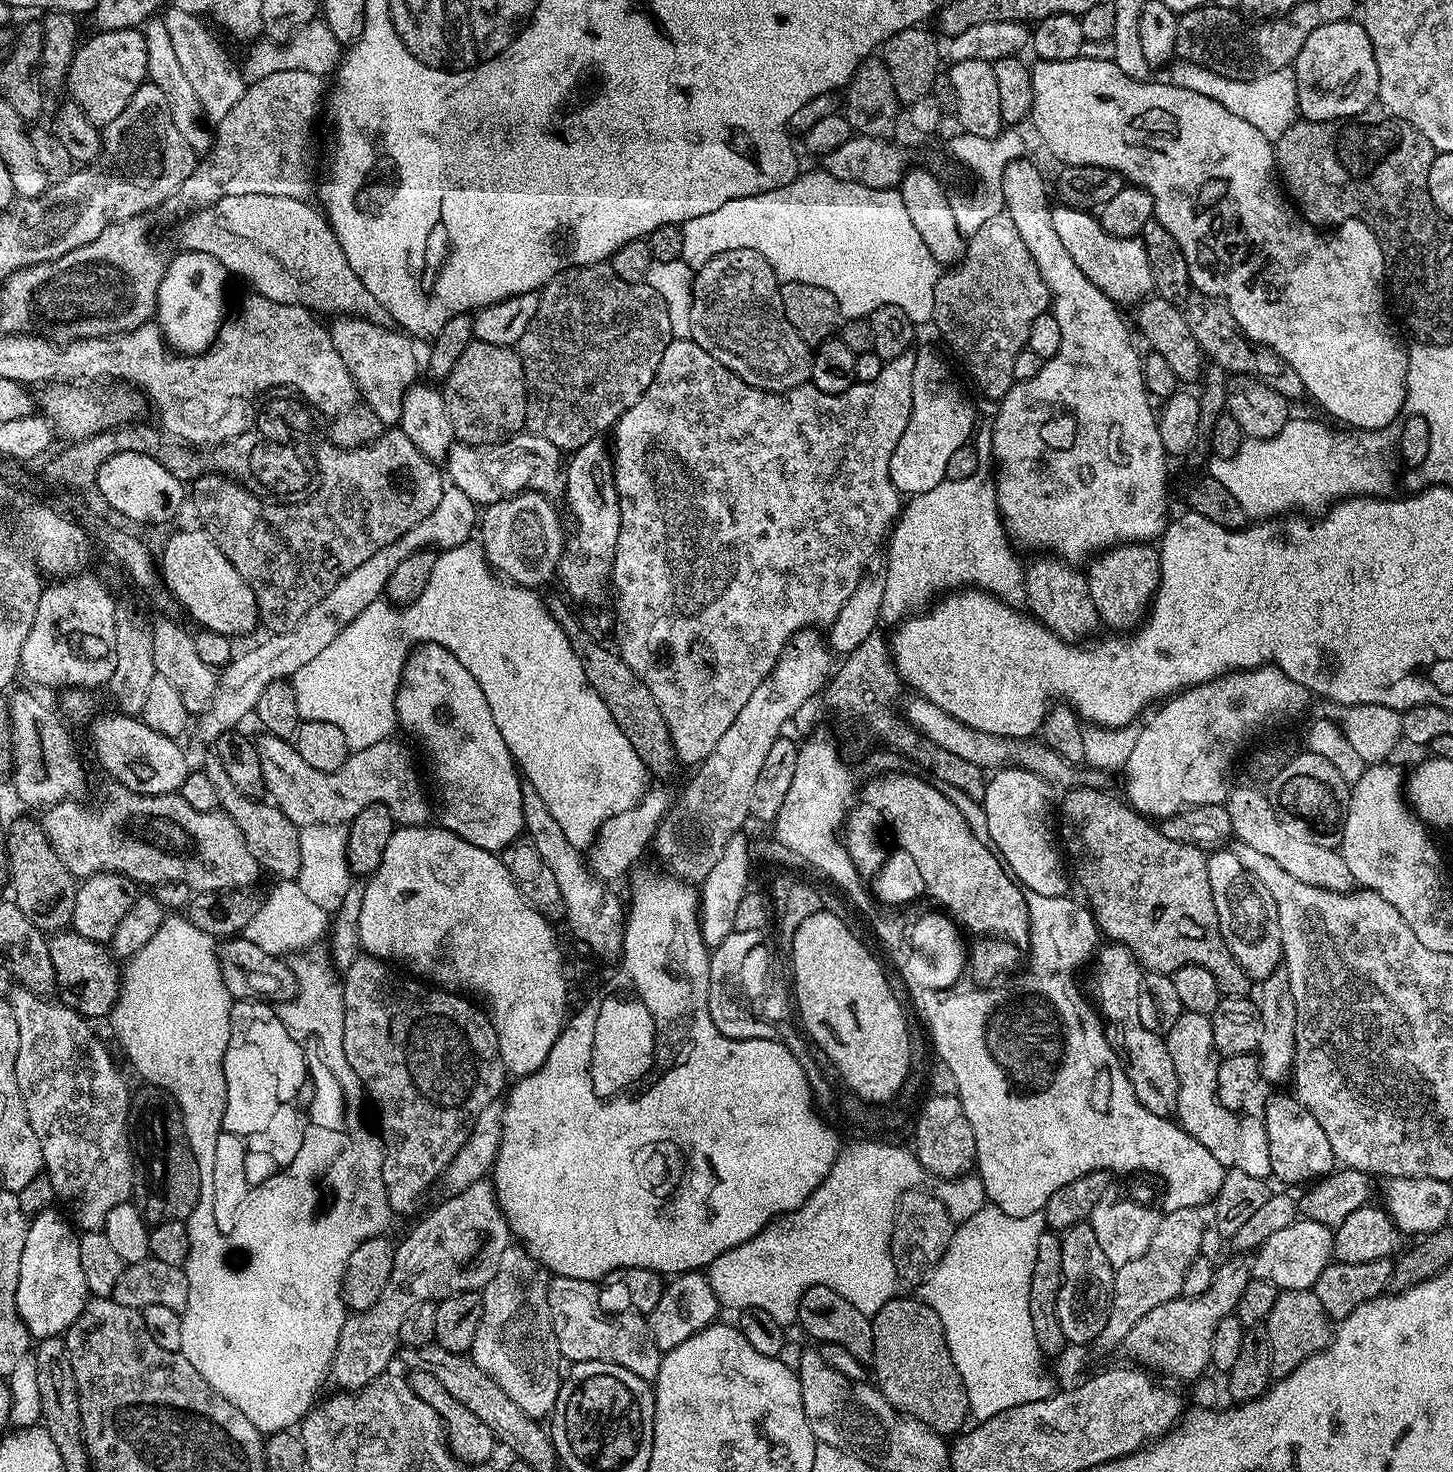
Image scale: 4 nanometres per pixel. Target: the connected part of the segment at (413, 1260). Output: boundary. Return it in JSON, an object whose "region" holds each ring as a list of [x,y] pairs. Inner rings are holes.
{"region":[[[487,1179],[466,1186],[466,1190],[451,1193],[401,1244],[395,1245],[396,1257],[394,1270],[390,1274],[390,1282],[386,1282],[381,1297],[371,1306],[370,1310],[351,1313],[344,1321],[339,1335],[338,1350],[332,1361],[330,1378],[343,1391],[356,1391],[368,1385],[374,1378],[383,1375],[391,1360],[395,1361],[401,1347],[400,1331],[402,1322],[419,1304],[439,1302],[454,1294],[463,1292],[480,1292],[498,1274],[498,1262],[502,1262],[502,1254],[510,1246],[508,1219],[496,1200],[496,1191]]]}

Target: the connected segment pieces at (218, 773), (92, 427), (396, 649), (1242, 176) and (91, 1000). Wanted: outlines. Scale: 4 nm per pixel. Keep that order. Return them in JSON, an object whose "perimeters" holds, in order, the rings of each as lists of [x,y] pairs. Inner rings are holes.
{"perimeters":[[[[208,754],[202,764],[202,771],[206,774],[206,778],[210,778],[210,782],[214,785],[214,790],[218,790],[218,802],[220,808],[228,817],[236,823],[238,830],[242,830],[242,838],[246,838],[246,846],[250,846],[250,854],[254,854],[254,858],[260,863],[261,869],[265,873],[273,872],[274,877],[281,880],[296,880],[299,874],[299,864],[302,862],[301,851],[299,849],[299,836],[301,829],[297,828],[294,822],[290,822],[290,818],[286,818],[286,814],[282,814],[282,810],[277,808],[271,802],[259,804],[259,799],[244,796],[242,790],[238,790],[234,786],[234,782],[230,782],[230,778],[226,778],[226,770],[222,766],[222,762],[215,754]]],[[[52,382],[41,396],[38,396],[38,404],[43,415],[48,417],[53,429],[65,436],[65,441],[73,442],[88,439],[92,435],[98,435],[104,429],[118,428],[121,425],[130,425],[137,419],[136,416],[146,408],[146,400],[139,391],[128,386],[112,386],[109,392],[101,396],[95,396],[91,387],[77,386],[72,382]]],[[[476,542],[443,549],[437,555],[434,568],[431,570],[430,580],[426,584],[426,590],[422,590],[422,594],[413,604],[393,606],[387,599],[376,600],[370,606],[366,606],[366,610],[362,610],[362,614],[358,614],[348,626],[342,629],[334,638],[334,642],[330,642],[330,646],[326,646],[326,650],[321,650],[311,662],[306,662],[306,666],[302,666],[302,670],[298,670],[290,677],[294,686],[294,694],[298,694],[298,714],[301,721],[334,722],[334,726],[338,726],[338,730],[342,730],[342,735],[346,737],[348,747],[352,750],[374,746],[374,742],[389,739],[395,733],[392,731],[397,731],[398,728],[396,691],[400,689],[400,682],[404,675],[404,663],[411,656],[412,649],[422,644],[440,644],[444,648],[450,649],[458,658],[458,662],[462,662],[462,666],[466,666],[466,670],[470,670],[470,674],[476,679],[478,686],[482,686],[482,694],[486,694],[486,702],[490,702],[490,714],[494,714],[494,722],[498,722],[498,730],[502,734],[506,746],[511,750],[512,757],[516,759],[517,765],[522,769],[527,783],[532,784],[534,790],[538,790],[538,794],[542,794],[542,802],[546,802],[546,810],[550,810],[550,814],[554,814],[554,818],[558,818],[558,826],[562,830],[562,834],[566,834],[568,841],[576,848],[587,849],[607,819],[630,810],[648,792],[650,788],[648,768],[642,762],[642,758],[638,758],[634,746],[630,746],[626,734],[622,734],[622,730],[618,730],[618,722],[614,722],[610,710],[606,710],[606,702],[602,702],[602,698],[596,693],[594,686],[590,686],[590,682],[586,682],[582,662],[578,662],[578,654],[574,654],[574,650],[570,646],[570,638],[566,638],[562,626],[548,612],[541,593],[530,588],[522,588],[519,584],[511,583],[497,576],[489,568],[488,561],[484,559],[483,547]]],[[[1083,58],[1066,62],[1036,60],[1031,65],[1031,70],[1034,102],[1030,124],[1036,127],[1036,132],[1040,135],[1041,142],[1048,147],[1050,155],[1057,156],[1061,160],[1059,163],[1064,166],[1077,164],[1078,166],[1102,166],[1106,170],[1114,170],[1123,176],[1129,185],[1145,188],[1154,202],[1152,211],[1154,219],[1162,226],[1166,226],[1170,234],[1174,234],[1174,242],[1178,242],[1178,246],[1182,246],[1182,254],[1186,254],[1186,266],[1190,270],[1193,289],[1223,304],[1226,312],[1232,316],[1232,323],[1253,345],[1269,353],[1272,351],[1276,355],[1273,357],[1294,366],[1298,378],[1302,378],[1305,393],[1309,397],[1312,395],[1333,416],[1331,417],[1333,421],[1352,430],[1375,432],[1387,429],[1389,427],[1387,424],[1395,425],[1401,419],[1406,408],[1404,399],[1406,398],[1408,348],[1400,345],[1399,338],[1392,333],[1392,324],[1388,321],[1387,310],[1384,309],[1384,296],[1386,300],[1384,251],[1378,238],[1370,230],[1370,226],[1354,219],[1339,221],[1331,230],[1321,230],[1315,224],[1305,220],[1286,199],[1278,183],[1273,141],[1268,140],[1258,130],[1254,130],[1254,126],[1250,126],[1246,118],[1238,118],[1238,114],[1230,114],[1230,110],[1226,110],[1222,102],[1214,102],[1204,94],[1194,94],[1194,90],[1182,90],[1171,82],[1152,84],[1153,82],[1148,80],[1135,80],[1122,74],[1122,70],[1118,70],[1118,66],[1110,60]]],[[[71,930],[55,933],[49,939],[48,949],[61,1003],[90,1020],[107,1017],[118,999],[122,979],[122,972],[119,966],[116,966],[115,957],[103,945],[83,938]]]]}

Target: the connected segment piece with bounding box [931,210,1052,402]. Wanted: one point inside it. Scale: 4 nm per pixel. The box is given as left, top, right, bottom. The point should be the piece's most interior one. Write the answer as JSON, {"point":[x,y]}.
{"point":[984,306]}

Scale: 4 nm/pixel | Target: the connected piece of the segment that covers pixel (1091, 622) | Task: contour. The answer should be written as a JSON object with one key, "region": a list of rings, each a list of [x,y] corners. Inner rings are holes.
{"region":[[[1051,554],[1041,556],[1044,556],[1041,560],[1034,561],[1032,565],[1029,563],[1024,569],[1027,611],[1040,623],[1045,624],[1058,639],[1069,642],[1087,641],[1093,635],[1091,632],[1096,627],[1101,627],[1102,621],[1094,606],[1094,598],[1090,598],[1085,573],[1075,572],[1071,563]]]}

